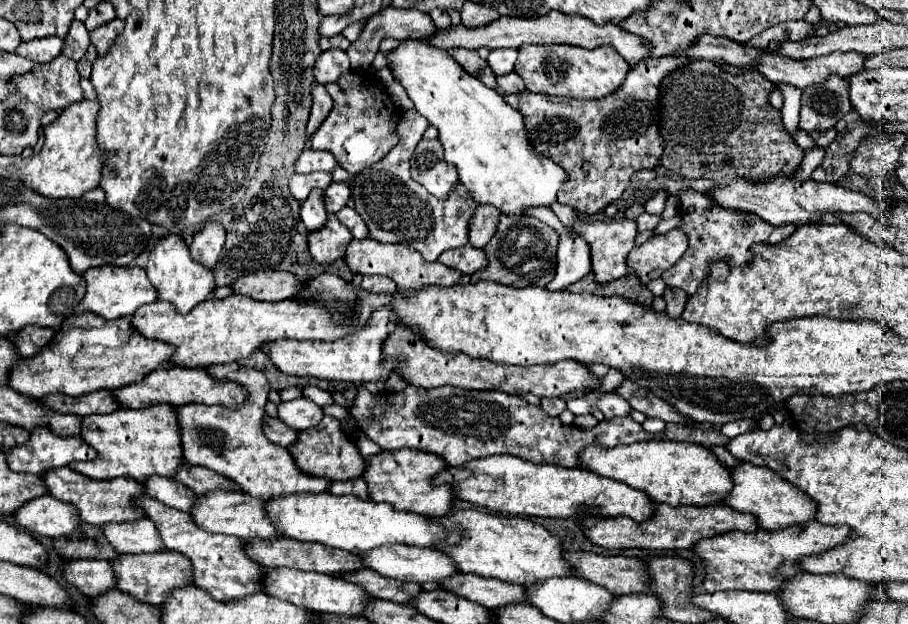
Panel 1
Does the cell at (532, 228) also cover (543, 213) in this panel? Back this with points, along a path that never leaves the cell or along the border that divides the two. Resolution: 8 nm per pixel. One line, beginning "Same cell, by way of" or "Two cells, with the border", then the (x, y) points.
Two cells, with the border (527, 214), (547, 223), (560, 236), (557, 248), (556, 274), (552, 281), (546, 285), (546, 288)

